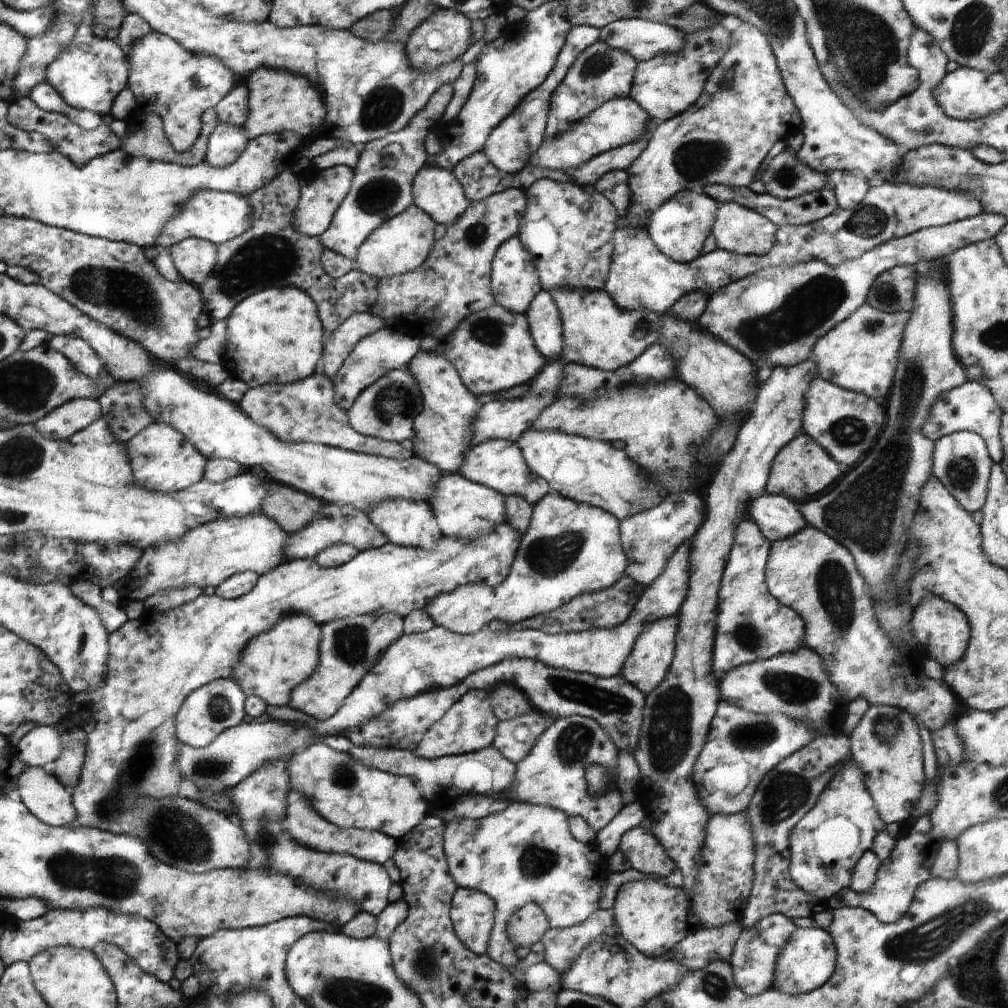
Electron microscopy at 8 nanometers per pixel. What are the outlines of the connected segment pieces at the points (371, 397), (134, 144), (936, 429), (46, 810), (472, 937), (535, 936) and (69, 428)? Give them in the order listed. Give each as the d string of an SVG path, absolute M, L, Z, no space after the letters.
M394 369L365 388L348 410L348 424L364 436L409 444L416 434L414 419L423 409L423 398L409 369Z
M211 109L209 112L206 112L201 138L190 151L182 153L173 146L173 142L170 141L170 138L167 136L165 122L159 115L153 113L140 114L130 122L128 134L126 138L123 139L122 149L131 156L145 157L150 161L163 161L166 163L192 167L206 162L207 157L209 156L209 142L220 122L216 109Z
M970 381L945 395L938 396L934 403L933 411L930 412L930 420L922 428L921 432L930 440L937 441L943 436L950 436L958 431L972 431L985 438L988 445L989 455L995 463L1000 464L1004 456L1002 440L1000 438L1001 416L1003 410L998 406L992 393L979 381Z
M27 766L19 781L17 797L50 826L77 825L78 807L73 790L51 768Z
M464 888L453 900L453 928L458 928L458 938L470 944L474 953L485 954L495 922L495 903L482 892Z
M527 903L509 920L508 934L518 947L532 947L542 940L549 928L549 920L541 906Z
M76 399L56 408L44 419L40 419L36 426L46 438L68 440L102 416L104 410L100 399Z

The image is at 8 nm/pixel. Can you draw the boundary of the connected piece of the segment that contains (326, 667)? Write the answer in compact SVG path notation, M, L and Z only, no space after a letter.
M394 613L348 616L321 625L320 658L312 676L292 690L290 704L317 721L328 720L344 706L345 700L382 654L404 634L404 618Z

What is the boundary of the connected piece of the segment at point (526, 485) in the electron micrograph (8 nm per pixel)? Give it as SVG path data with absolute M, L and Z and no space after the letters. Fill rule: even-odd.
M486 440L486 442L471 446L469 454L466 455L465 463L462 464L458 474L465 476L466 480L486 485L486 488L501 492L505 497L521 496L531 505L540 503L546 495L552 492L549 482L529 468L521 448L510 440Z

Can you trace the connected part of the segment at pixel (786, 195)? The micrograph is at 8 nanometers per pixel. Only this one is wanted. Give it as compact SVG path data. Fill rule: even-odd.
M786 148L772 158L760 176L764 182L765 192L779 199L796 199L809 192L821 191L828 176L818 172L798 160L792 149Z

